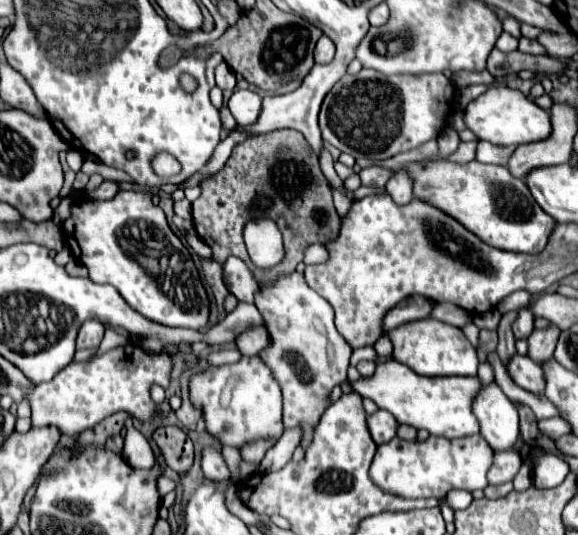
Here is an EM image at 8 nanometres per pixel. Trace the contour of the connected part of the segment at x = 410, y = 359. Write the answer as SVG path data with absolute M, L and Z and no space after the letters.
M435 318L415 320L391 328L387 332L393 344L393 358L401 364L407 364L411 370L425 376L475 376L477 374L477 352L471 342L465 338L463 330L439 322Z

